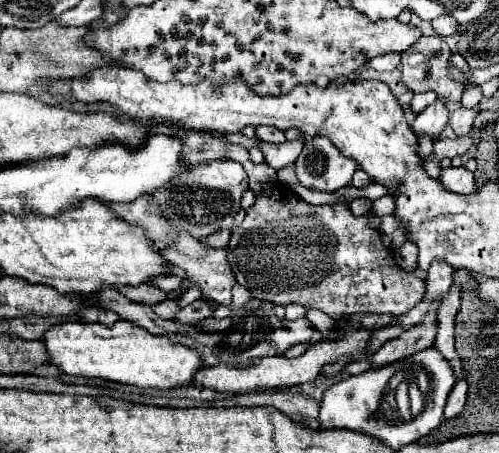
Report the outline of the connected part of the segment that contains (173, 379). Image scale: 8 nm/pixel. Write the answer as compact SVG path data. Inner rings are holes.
M118 319L112 327L100 323L66 321L46 331L44 343L50 353L50 363L68 375L102 377L146 389L172 389L190 385L196 369L204 367L204 361L194 349L170 343L166 337L152 335L124 319Z

